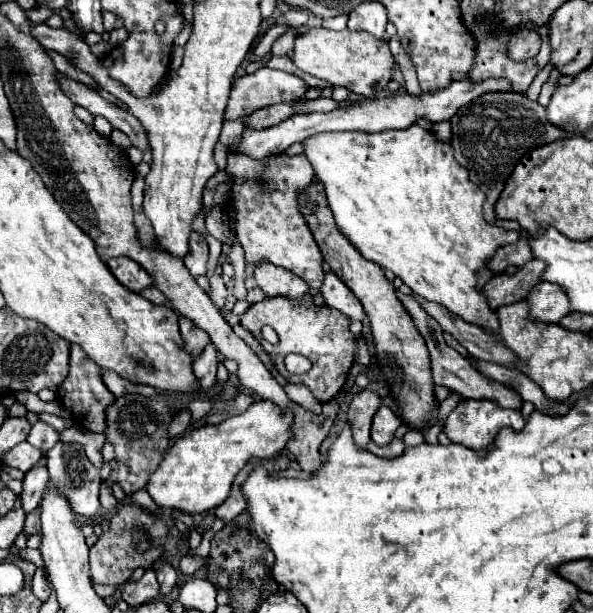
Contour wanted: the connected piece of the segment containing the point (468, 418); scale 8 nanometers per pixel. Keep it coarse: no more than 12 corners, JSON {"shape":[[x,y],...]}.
{"shape":[[461,399],[445,421],[453,443],[481,451],[521,413],[489,399]]}

